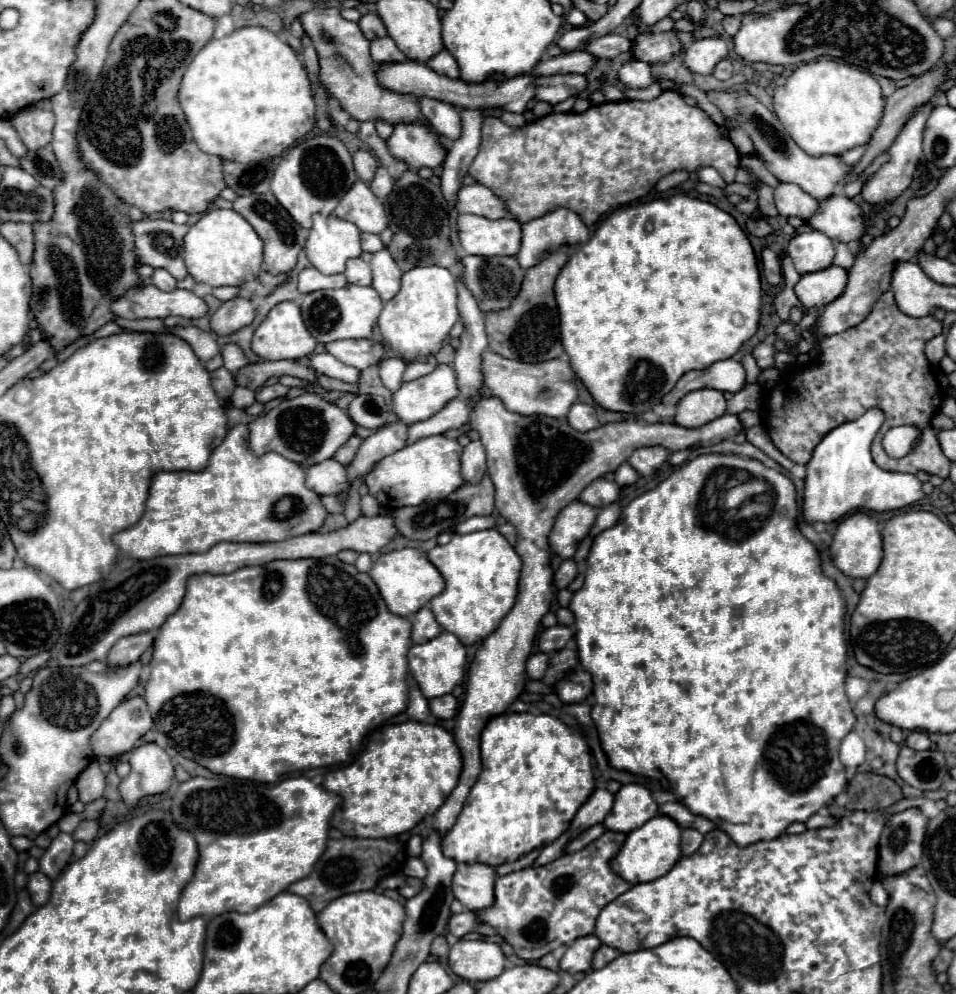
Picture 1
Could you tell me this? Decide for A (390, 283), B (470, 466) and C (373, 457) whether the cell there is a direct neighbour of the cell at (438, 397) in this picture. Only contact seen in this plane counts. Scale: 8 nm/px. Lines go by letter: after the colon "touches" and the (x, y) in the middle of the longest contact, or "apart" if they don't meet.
A: apart
B: apart
C: touches (402, 422)

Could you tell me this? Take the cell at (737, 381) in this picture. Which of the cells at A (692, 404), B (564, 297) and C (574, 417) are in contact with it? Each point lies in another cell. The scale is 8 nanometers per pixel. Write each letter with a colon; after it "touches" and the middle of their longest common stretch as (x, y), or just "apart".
A: touches (696, 390)
B: touches (692, 370)
C: apart

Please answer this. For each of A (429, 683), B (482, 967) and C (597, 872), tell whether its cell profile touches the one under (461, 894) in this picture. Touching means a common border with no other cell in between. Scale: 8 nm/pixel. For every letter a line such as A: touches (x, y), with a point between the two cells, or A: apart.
A: apart
B: apart
C: touches (494, 896)

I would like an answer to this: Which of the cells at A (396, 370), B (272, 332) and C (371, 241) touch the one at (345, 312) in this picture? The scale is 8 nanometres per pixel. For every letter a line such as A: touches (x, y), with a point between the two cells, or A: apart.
A: apart
B: touches (305, 323)
C: apart

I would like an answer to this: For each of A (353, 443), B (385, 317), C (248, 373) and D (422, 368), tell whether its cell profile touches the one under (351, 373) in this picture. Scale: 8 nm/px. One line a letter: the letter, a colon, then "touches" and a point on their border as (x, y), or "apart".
A: apart
B: apart
C: touches (315, 369)
D: apart

